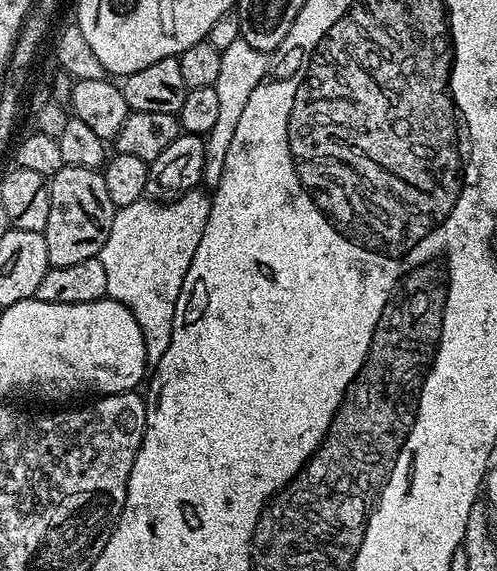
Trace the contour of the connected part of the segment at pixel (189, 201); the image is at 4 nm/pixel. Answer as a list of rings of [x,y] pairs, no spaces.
[[[202,191],[187,192],[166,203],[144,197],[120,206],[113,214],[107,241],[98,253],[107,276],[106,296],[128,307],[143,331],[145,369],[149,373],[157,369],[170,346],[179,291],[207,225],[212,198]]]

